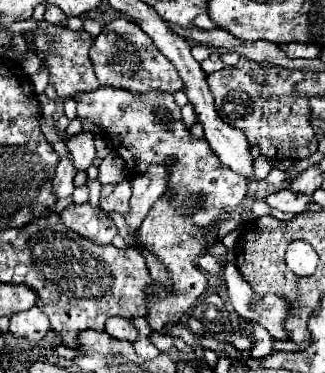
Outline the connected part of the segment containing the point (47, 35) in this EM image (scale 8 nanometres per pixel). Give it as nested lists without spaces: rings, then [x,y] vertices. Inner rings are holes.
[[[47,21],[41,23],[39,33],[35,37],[35,47],[37,51],[45,53],[45,63],[49,69],[51,85],[57,89],[59,97],[73,97],[79,91],[91,91],[97,89],[99,83],[95,81],[93,65],[89,59],[89,47],[91,47],[91,35],[87,31],[69,31],[63,25],[51,25]]]

